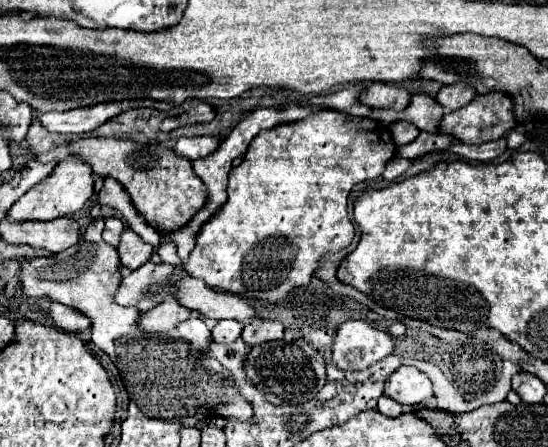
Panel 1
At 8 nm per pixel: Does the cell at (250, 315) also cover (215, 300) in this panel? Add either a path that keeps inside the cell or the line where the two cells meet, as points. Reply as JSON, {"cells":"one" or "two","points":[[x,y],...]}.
{"cells":"one","points":[[233,311]]}

